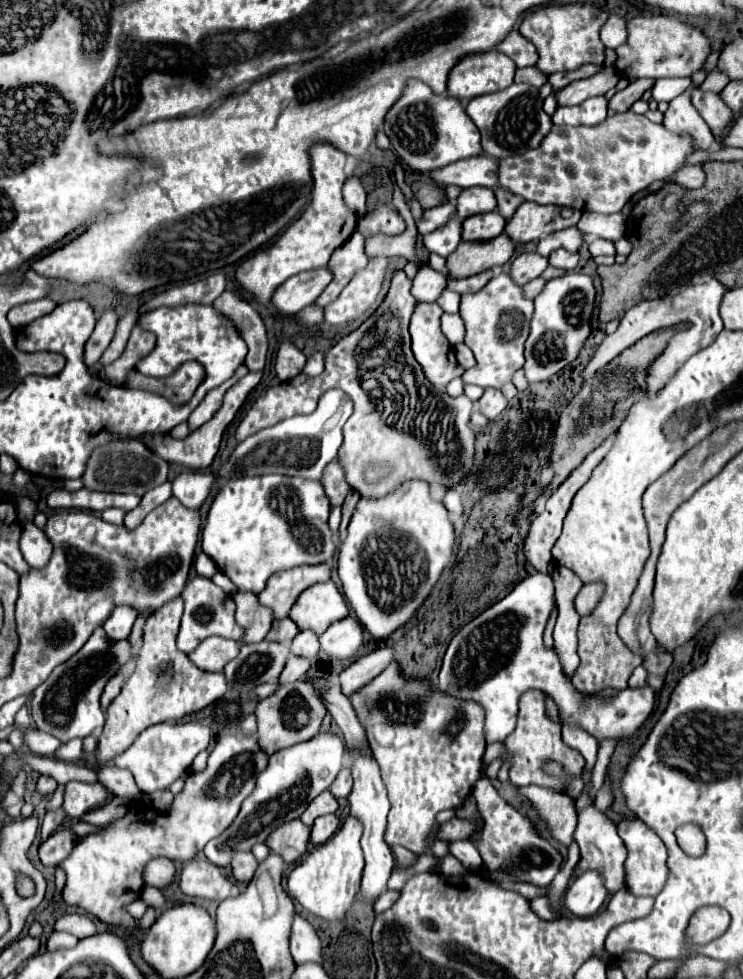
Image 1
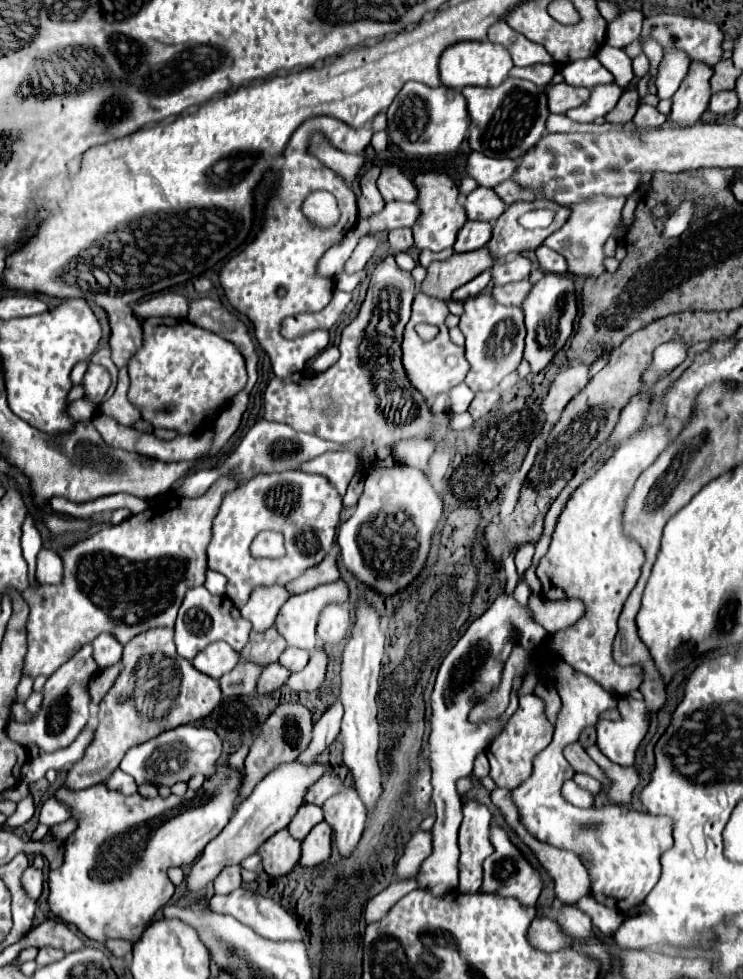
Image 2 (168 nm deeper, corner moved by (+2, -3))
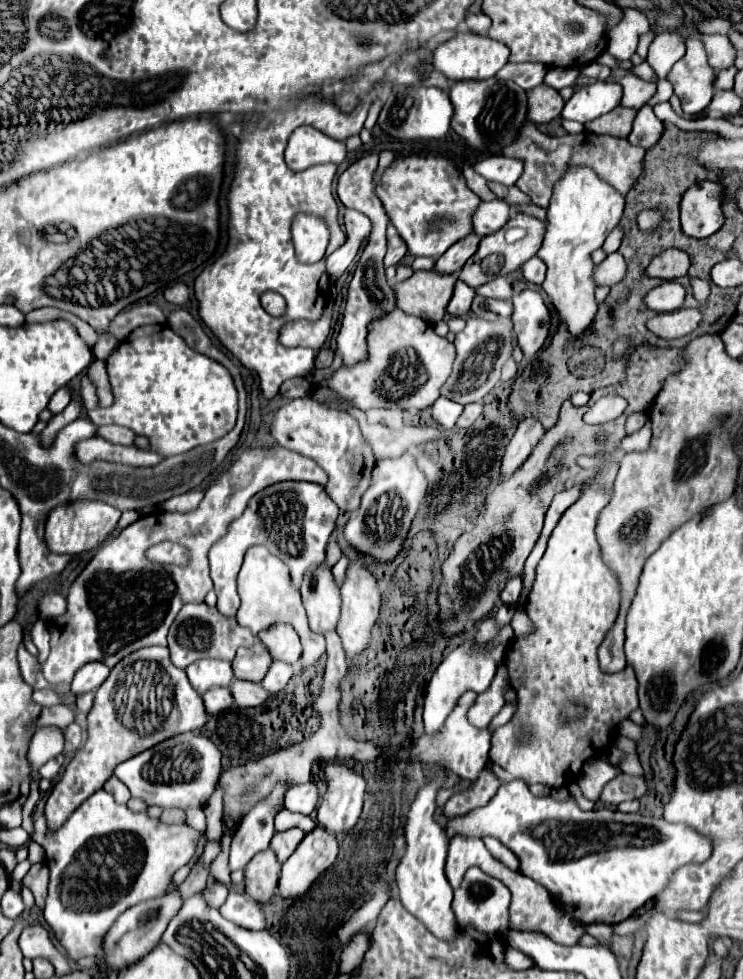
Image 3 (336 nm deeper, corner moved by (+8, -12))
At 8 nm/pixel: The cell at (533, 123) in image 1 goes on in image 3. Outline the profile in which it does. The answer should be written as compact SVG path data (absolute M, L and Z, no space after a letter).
M498 78L480 82L452 84L450 100L454 106L452 130L462 136L468 146L484 156L498 156L520 136L520 130L528 122L528 98L526 92L514 82L502 82Z

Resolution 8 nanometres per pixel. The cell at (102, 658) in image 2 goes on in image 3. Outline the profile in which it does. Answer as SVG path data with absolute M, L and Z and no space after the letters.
M90 662L90 664L84 664L74 680L72 680L72 692L78 696L78 694L84 694L84 692L90 692L90 690L96 690L102 686L102 682L110 676L110 668L102 662Z

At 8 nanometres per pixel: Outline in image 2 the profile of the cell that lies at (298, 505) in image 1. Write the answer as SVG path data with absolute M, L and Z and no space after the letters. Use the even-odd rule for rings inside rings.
M282 471L282 473L260 473L254 475L250 481L242 483L238 489L228 493L224 497L224 503L220 507L218 517L214 519L214 533L212 541L208 545L208 567L212 571L218 571L226 575L226 597L232 599L236 607L242 607L252 589L258 587L260 583L276 583L276 585L286 585L294 579L298 579L306 569L318 565L326 553L330 551L334 537L336 537L336 527L340 525L340 511L342 511L342 495L324 479L322 475L312 475L312 473L302 473L302 471ZM260 531L278 531L286 539L286 557L282 559L254 559L250 555L250 543Z

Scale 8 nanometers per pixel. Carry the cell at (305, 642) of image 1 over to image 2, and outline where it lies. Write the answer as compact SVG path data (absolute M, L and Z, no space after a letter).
M286 647L284 653L280 655L278 663L280 663L282 667L290 669L292 673L296 673L296 671L302 671L302 669L306 667L308 659L310 659L310 653L308 653L308 651L300 651L300 649L296 649L296 647Z

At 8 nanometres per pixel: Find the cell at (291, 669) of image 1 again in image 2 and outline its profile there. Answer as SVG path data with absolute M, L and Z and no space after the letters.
M278 663L264 667L260 677L258 677L258 683L256 683L258 695L274 693L276 689L280 689L288 681L288 677L290 677L290 671L284 671L284 667L280 667Z

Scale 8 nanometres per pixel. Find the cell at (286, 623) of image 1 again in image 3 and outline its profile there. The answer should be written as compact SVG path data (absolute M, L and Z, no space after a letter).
M256 642L250 648L240 648L236 658L232 660L234 676L250 682L260 682L266 676L270 664L272 656L270 652L266 652L266 646L262 642Z

